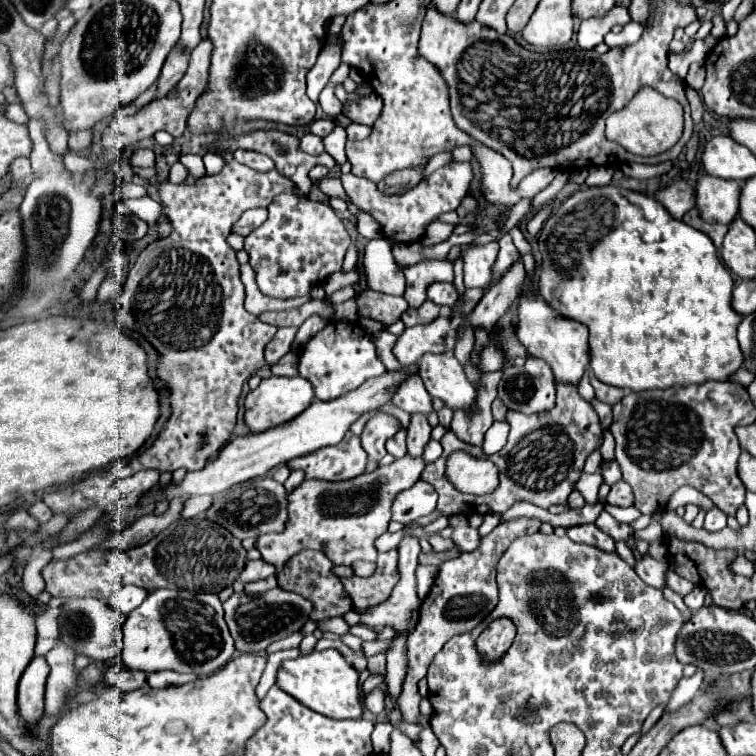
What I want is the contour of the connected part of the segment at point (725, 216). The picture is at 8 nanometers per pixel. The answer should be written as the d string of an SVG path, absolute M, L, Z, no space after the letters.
M700 175L694 183L694 203L700 217L708 223L732 223L738 215L740 183L730 179L716 179Z

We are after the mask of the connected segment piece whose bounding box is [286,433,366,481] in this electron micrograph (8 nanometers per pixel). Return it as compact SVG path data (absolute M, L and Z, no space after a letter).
M346 433L348 439L342 439L338 445L318 449L310 455L296 457L286 463L286 467L304 471L306 479L320 481L346 481L364 473L366 451L360 445L360 439L352 433Z

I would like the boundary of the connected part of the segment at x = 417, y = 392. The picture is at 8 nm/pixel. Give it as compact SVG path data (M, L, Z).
M412 375L408 381L404 381L398 387L392 403L398 409L402 409L402 411L406 411L410 415L424 413L428 417L434 411L432 409L432 397L428 395L428 391L424 389L424 385L420 383L420 377L418 375Z

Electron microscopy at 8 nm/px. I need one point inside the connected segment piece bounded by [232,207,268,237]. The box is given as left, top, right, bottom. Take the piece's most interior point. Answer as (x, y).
(254, 218)

